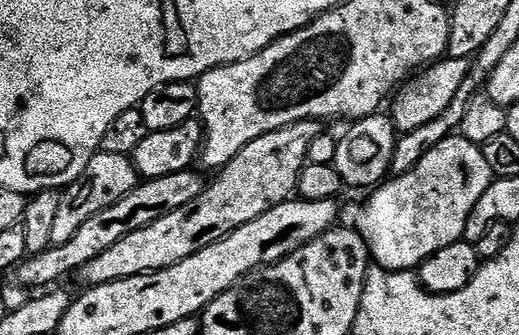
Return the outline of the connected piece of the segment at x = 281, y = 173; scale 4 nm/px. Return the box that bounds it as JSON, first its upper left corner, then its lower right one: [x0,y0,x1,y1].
[74,120,321,288]

